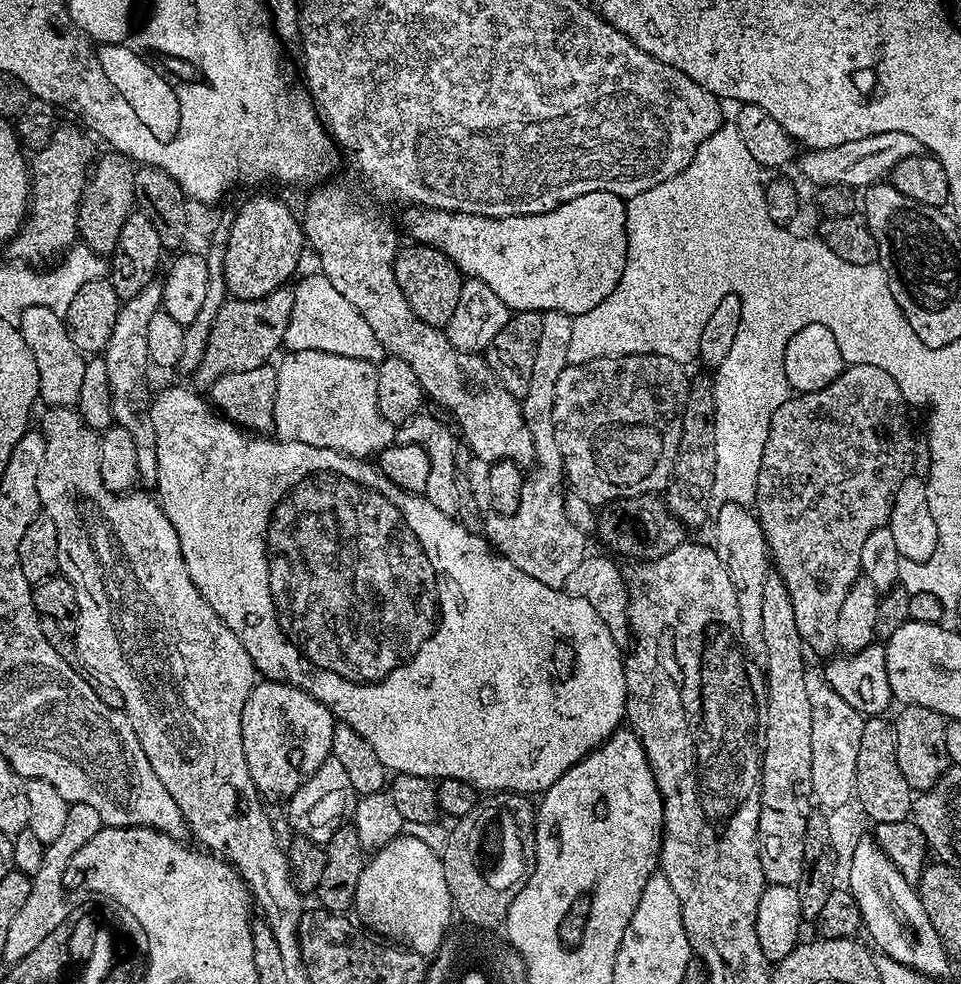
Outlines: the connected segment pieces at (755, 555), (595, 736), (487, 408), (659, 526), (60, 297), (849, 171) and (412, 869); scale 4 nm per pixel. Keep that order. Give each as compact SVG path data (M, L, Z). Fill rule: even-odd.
M727 502L721 503L719 505L720 509L715 509L714 512L714 520L716 516L716 541L714 541L714 547L716 549L716 553L718 554L718 558L722 562L722 566L726 566L726 574L730 574L730 582L734 586L734 595L738 598L738 622L740 623L740 629L742 630L742 643L744 644L744 648L748 651L749 657L753 661L760 662L763 661L764 655L766 654L766 642L762 638L762 589L763 585L766 582L766 578L768 577L770 571L770 557L768 554L768 543L764 541L764 535L762 534L762 530L760 529L760 521L756 519L755 515L745 505L742 504L729 504Z
M164 388L157 396L155 393L151 397L150 422L154 422L154 438L158 450L158 474L154 492L157 492L155 495L158 497L160 509L164 511L166 518L170 518L170 522L178 534L182 558L186 562L186 570L190 570L190 578L194 582L194 586L198 586L202 598L206 598L206 602L210 602L210 606L222 618L222 622L226 622L226 626L230 626L230 630L234 630L234 634L240 639L242 646L246 646L246 654L250 654L252 665L256 667L257 673L261 677L278 680L281 684L292 684L295 688L300 688L306 694L313 696L318 702L322 702L332 711L332 715L339 723L350 725L362 737L370 746L370 750L374 750L374 754L378 754L378 762L382 762L389 773L405 772L408 775L426 776L436 782L446 779L461 780L484 794L490 792L543 794L547 788L554 786L554 782L558 782L558 778L562 778L562 774L566 774L566 770L570 770L570 766L574 766L579 760L590 755L594 749L599 748L625 723L624 707L628 695L626 694L622 648L621 645L614 642L614 634L610 634L606 622L602 622L602 618L598 618L598 610L594 610L594 606L590 606L590 602L586 602L586 598L571 596L563 588L551 588L546 586L546 582L538 582L538 578L530 578L530 574L518 570L518 566L514 566L514 562L510 562L499 552L493 550L483 535L470 533L455 518L442 514L442 510L438 510L438 506L425 500L423 495L407 492L394 486L394 482L390 482L390 478L383 476L375 463L358 456L347 456L338 450L306 446L302 442L290 442L279 438L248 440L249 433L245 429L241 428L239 424L233 424L225 416L221 416L205 397L204 400L200 397L203 395L199 391L189 388Z
M328 184L325 188L316 186L311 189L308 201L304 204L302 231L309 249L316 251L320 259L319 271L366 318L367 325L374 330L374 335L389 356L397 356L414 370L414 375L421 384L421 390L429 401L441 404L446 411L452 412L456 419L455 427L460 427L459 435L463 443L468 444L473 457L489 462L513 460L515 464L528 466L535 461L534 442L530 430L524 421L524 410L521 401L490 370L483 355L475 352L463 352L450 346L447 331L430 326L419 320L406 302L406 294L398 290L394 278L394 258L398 251L396 232L380 216L367 212L346 189L340 184Z
M656 494L611 500L596 512L594 532L595 535L600 535L600 540L609 548L609 553L617 552L612 554L617 557L625 556L628 562L657 560L662 558L662 554L670 554L670 550L674 550L686 540L684 525Z
M83 242L73 244L63 253L59 262L43 270L37 270L32 266L12 267L16 268L9 270L8 281L4 284L4 312L2 312L3 319L10 321L15 321L30 306L46 306L46 310L54 310L54 314L63 316L74 299L74 294L78 294L78 290L82 290L86 282L103 280L106 276L105 257L87 248ZM44 270L45 272L40 272Z
M887 132L886 134L874 134L870 138L858 138L858 142L842 142L842 146L830 146L826 150L808 150L799 157L800 172L812 183L812 186L850 186L857 190L869 188L871 184L883 181L891 173L892 169L905 160L915 160L918 156L925 155L926 150L918 138L911 134L898 134Z
M405 834L390 841L365 863L362 878L358 878L354 912L357 912L355 915L359 923L377 937L395 942L409 952L417 952L419 956L434 957L444 938L449 935L452 916L454 920L454 905L446 886L446 870L441 853L430 850L424 842Z

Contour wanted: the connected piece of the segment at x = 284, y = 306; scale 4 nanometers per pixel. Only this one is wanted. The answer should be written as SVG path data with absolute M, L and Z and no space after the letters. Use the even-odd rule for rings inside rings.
M288 286L253 300L228 298L218 310L212 329L209 330L205 353L194 373L195 387L208 390L214 381L222 378L222 374L265 367L271 361L268 359L282 348L294 302L294 291Z

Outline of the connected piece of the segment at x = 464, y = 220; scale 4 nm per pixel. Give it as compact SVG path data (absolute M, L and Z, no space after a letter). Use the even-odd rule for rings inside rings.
M609 192L582 194L570 202L558 205L554 210L543 212L542 214L534 214L533 216L494 218L493 216L475 216L474 214L462 214L461 212L442 212L438 208L421 208L419 206L409 207L407 211L408 217L405 218L404 224L408 227L409 234L412 235L409 237L415 243L429 244L438 250L442 250L442 254L446 254L450 258L450 262L454 262L454 266L458 266L465 277L486 282L486 286L490 286L490 290L494 290L494 294L498 294L498 298L502 298L502 302L506 302L506 306L513 313L538 312L543 314L546 312L564 312L571 317L580 316L586 310L594 310L594 306L598 306L598 302L605 300L614 290L614 286L618 286L618 282L622 278L622 270L626 270L626 258L628 257L628 210L625 201L621 197Z

